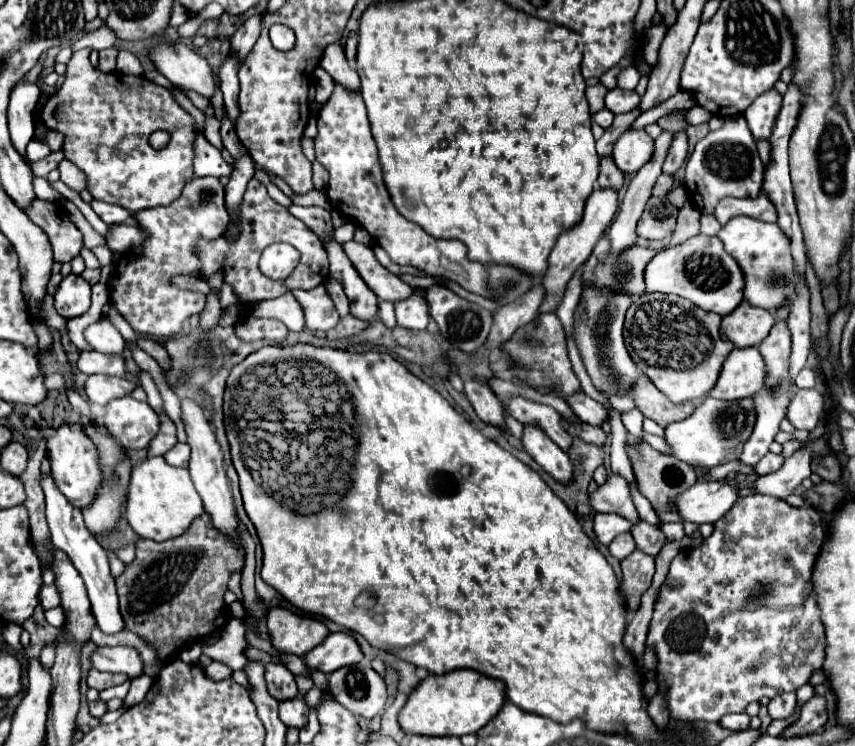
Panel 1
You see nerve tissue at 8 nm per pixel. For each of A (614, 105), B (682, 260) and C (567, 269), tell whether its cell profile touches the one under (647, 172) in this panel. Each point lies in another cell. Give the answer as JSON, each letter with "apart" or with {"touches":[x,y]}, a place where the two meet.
{"A":"apart","B":"apart","C":{"touches":[612,218]}}

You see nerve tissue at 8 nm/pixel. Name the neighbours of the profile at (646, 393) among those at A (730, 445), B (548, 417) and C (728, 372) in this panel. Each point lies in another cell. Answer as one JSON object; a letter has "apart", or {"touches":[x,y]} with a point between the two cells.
{"A":{"touches":[684,418]},"B":"apart","C":"apart"}

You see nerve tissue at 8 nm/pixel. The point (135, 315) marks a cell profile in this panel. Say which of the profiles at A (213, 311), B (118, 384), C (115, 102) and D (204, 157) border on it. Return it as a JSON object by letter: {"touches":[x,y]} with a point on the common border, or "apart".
{"A":{"touches":[205,304]},"B":"apart","C":{"touches":[170,202]},"D":{"touches":[207,175]}}

